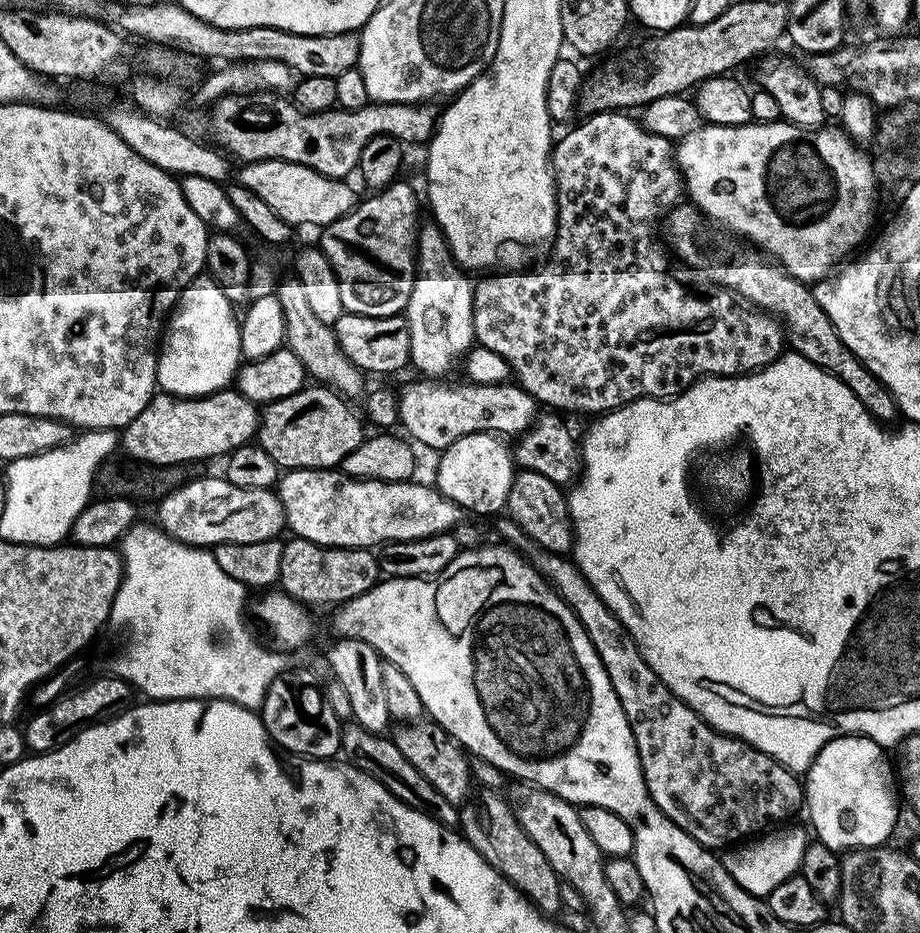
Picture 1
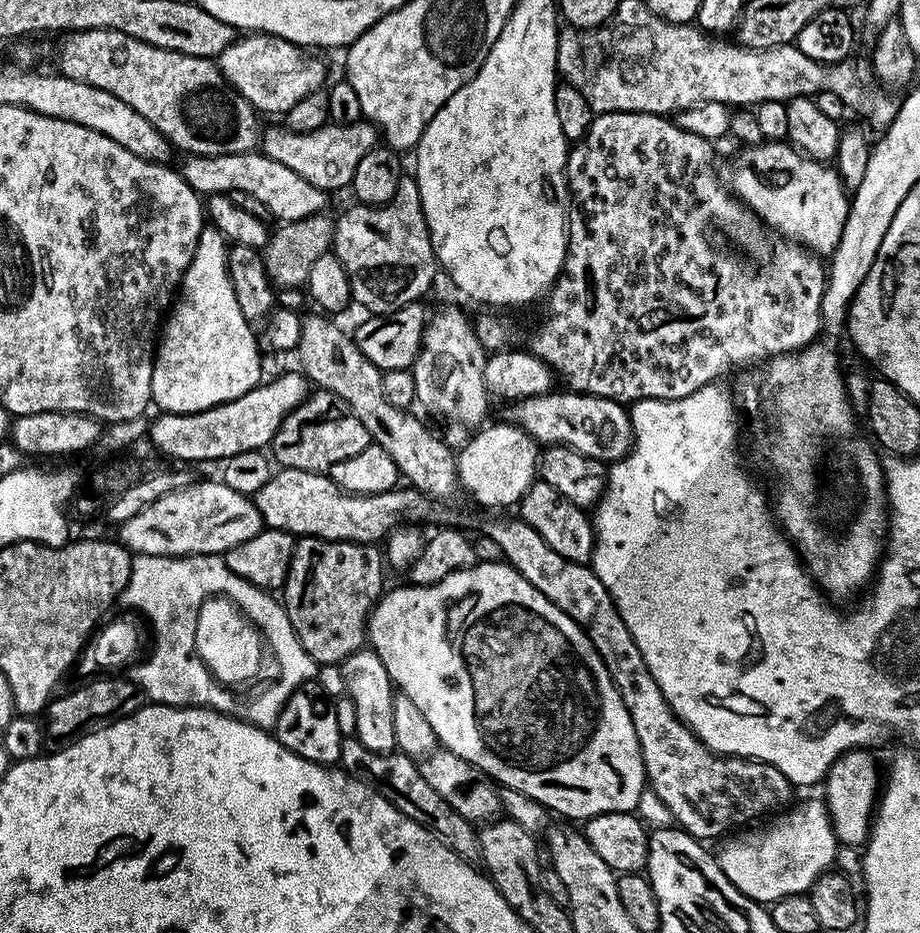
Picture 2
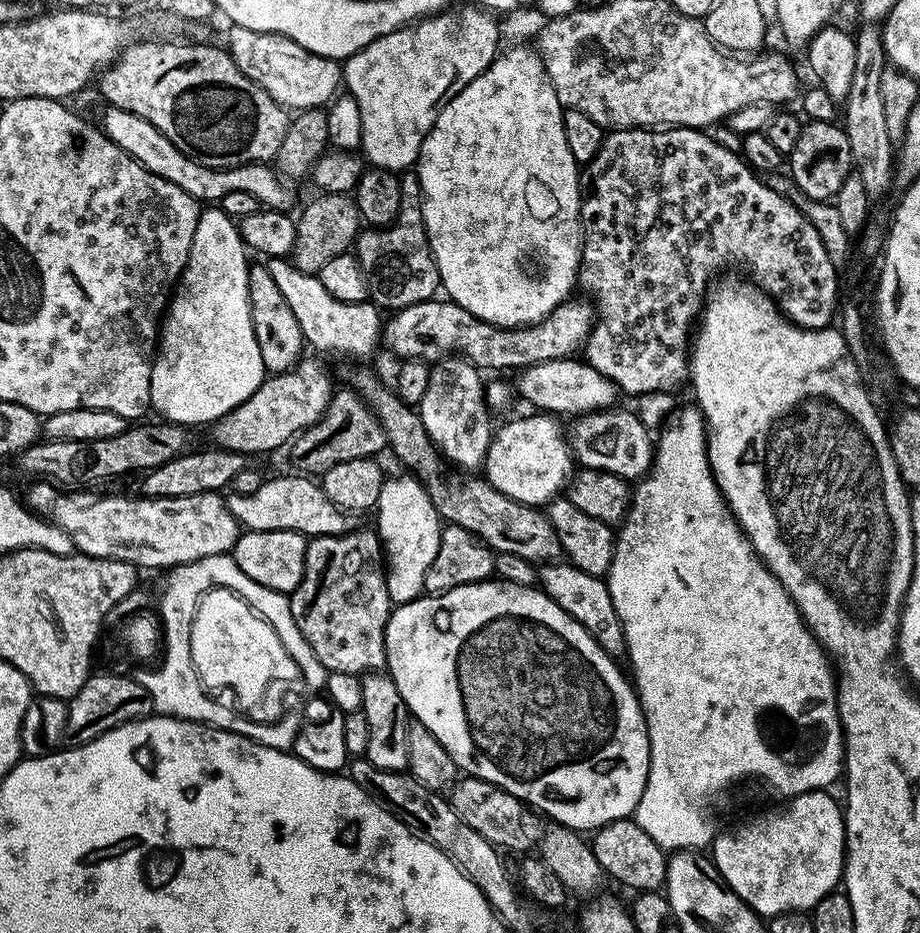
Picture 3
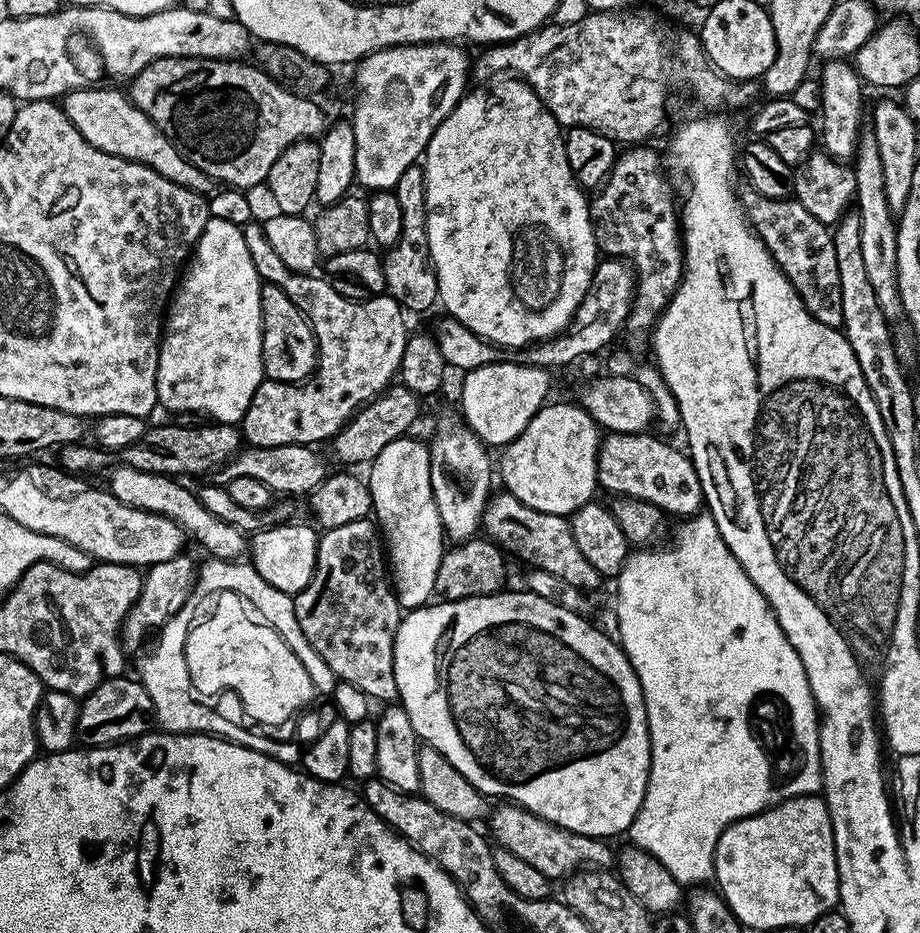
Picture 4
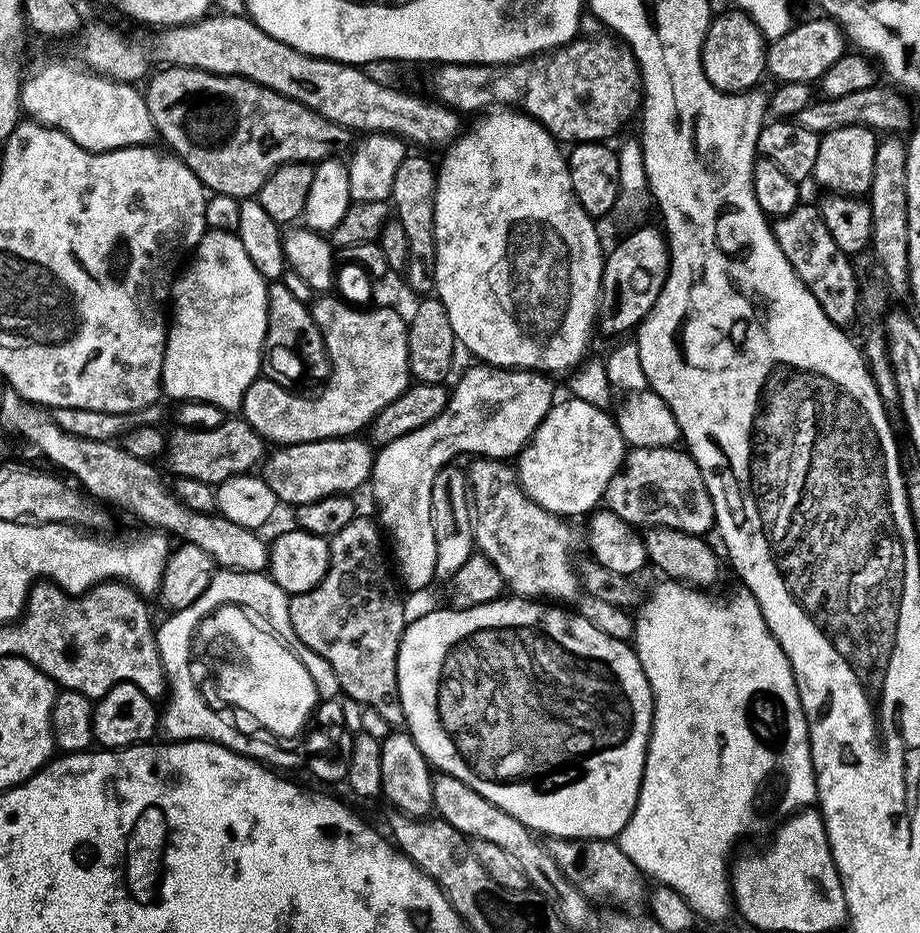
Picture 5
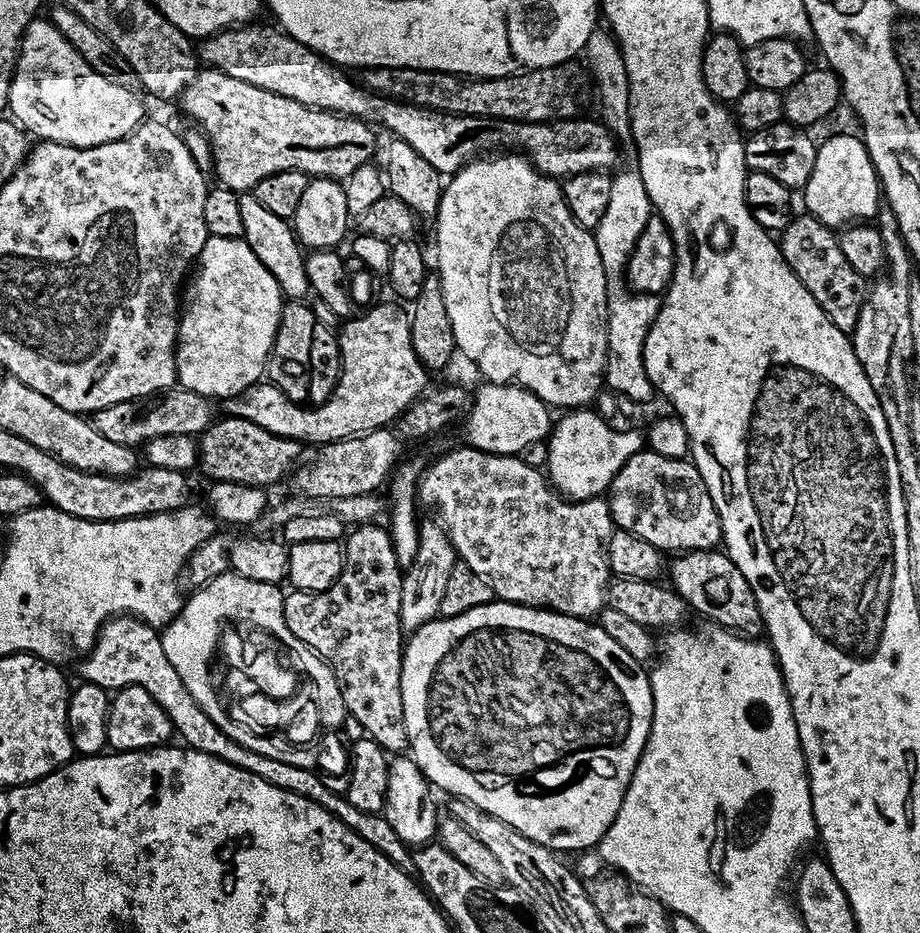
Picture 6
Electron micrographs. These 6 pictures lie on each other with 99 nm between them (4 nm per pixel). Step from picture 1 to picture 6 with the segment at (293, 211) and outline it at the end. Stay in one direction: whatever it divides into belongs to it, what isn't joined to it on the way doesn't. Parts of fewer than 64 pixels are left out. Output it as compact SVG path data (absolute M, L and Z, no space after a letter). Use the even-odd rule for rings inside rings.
M33 18L28 23L24 39L20 42L12 81L8 83L7 111L11 119L24 132L32 136L34 134L40 140L53 140L75 148L93 148L129 136L132 129L145 119L143 102L126 85L120 84L124 82L119 79L102 78L102 74L95 72L82 58L82 54L78 54L78 50L70 46L66 38L62 38L62 34L52 25L51 19L40 19Z

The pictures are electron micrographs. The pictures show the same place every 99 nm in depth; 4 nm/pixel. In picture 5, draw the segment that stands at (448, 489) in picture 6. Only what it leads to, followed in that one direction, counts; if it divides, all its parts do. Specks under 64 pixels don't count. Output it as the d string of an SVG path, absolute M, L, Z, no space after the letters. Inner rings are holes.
M476 458L471 462L472 465L467 465L466 475L470 485L470 504L474 509L472 535L479 555L494 562L505 585L511 591L513 588L517 597L547 598L552 602L575 601L581 587L574 560L572 564L572 547L576 544L576 536L568 525L571 523L565 517L555 516L553 512L534 503L520 487L515 467L511 463L485 458Z

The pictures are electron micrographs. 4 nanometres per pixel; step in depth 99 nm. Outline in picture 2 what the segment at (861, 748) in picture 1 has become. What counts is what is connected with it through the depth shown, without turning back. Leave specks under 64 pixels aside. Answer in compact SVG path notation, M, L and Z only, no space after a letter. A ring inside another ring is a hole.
M849 750L830 766L822 781L822 799L828 805L828 817L841 845L863 845L870 831L870 821L878 804L878 793L882 788L882 772L876 769L876 760L868 750Z

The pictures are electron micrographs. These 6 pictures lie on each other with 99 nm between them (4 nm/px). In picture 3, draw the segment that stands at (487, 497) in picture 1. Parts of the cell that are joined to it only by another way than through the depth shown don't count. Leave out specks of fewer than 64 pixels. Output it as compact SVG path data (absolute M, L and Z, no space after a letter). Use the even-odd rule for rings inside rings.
M552 414L532 415L536 416L524 416L521 420L512 420L509 424L504 424L501 428L499 425L495 429L482 465L482 476L483 479L490 481L495 488L502 490L502 494L506 494L518 502L544 506L548 501L556 499L565 491L566 481L574 472L574 467L572 468L574 457L562 428L560 432L560 420Z

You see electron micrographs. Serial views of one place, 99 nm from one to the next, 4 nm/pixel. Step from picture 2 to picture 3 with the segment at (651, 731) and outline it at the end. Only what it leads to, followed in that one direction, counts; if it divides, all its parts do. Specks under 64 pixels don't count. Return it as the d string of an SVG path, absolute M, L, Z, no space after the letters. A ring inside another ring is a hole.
M548 562L539 569L538 584L542 591L550 597L570 618L574 618L602 646L602 650L613 658L620 658L626 652L626 638L622 630L622 622L618 618L618 610L614 610L614 602L610 598L607 583L594 574L586 574L567 562Z

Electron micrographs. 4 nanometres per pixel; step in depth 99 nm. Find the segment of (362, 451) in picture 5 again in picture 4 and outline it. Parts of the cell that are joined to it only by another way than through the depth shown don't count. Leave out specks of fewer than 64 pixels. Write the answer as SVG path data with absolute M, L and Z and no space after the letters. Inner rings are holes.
M287 444L286 446L251 446L241 447L235 456L230 457L224 465L217 468L214 473L215 483L227 486L234 482L234 478L255 478L262 482L277 497L292 498L288 496L307 497L329 475L330 468L324 465L315 447L307 444Z

